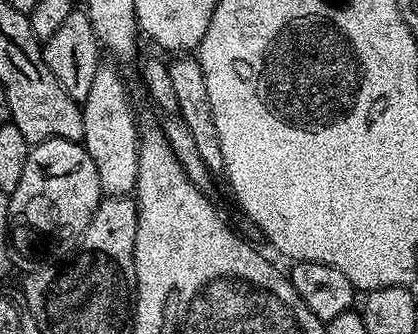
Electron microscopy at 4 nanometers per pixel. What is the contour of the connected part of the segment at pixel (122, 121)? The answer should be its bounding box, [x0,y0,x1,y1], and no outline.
[80,61,141,196]

